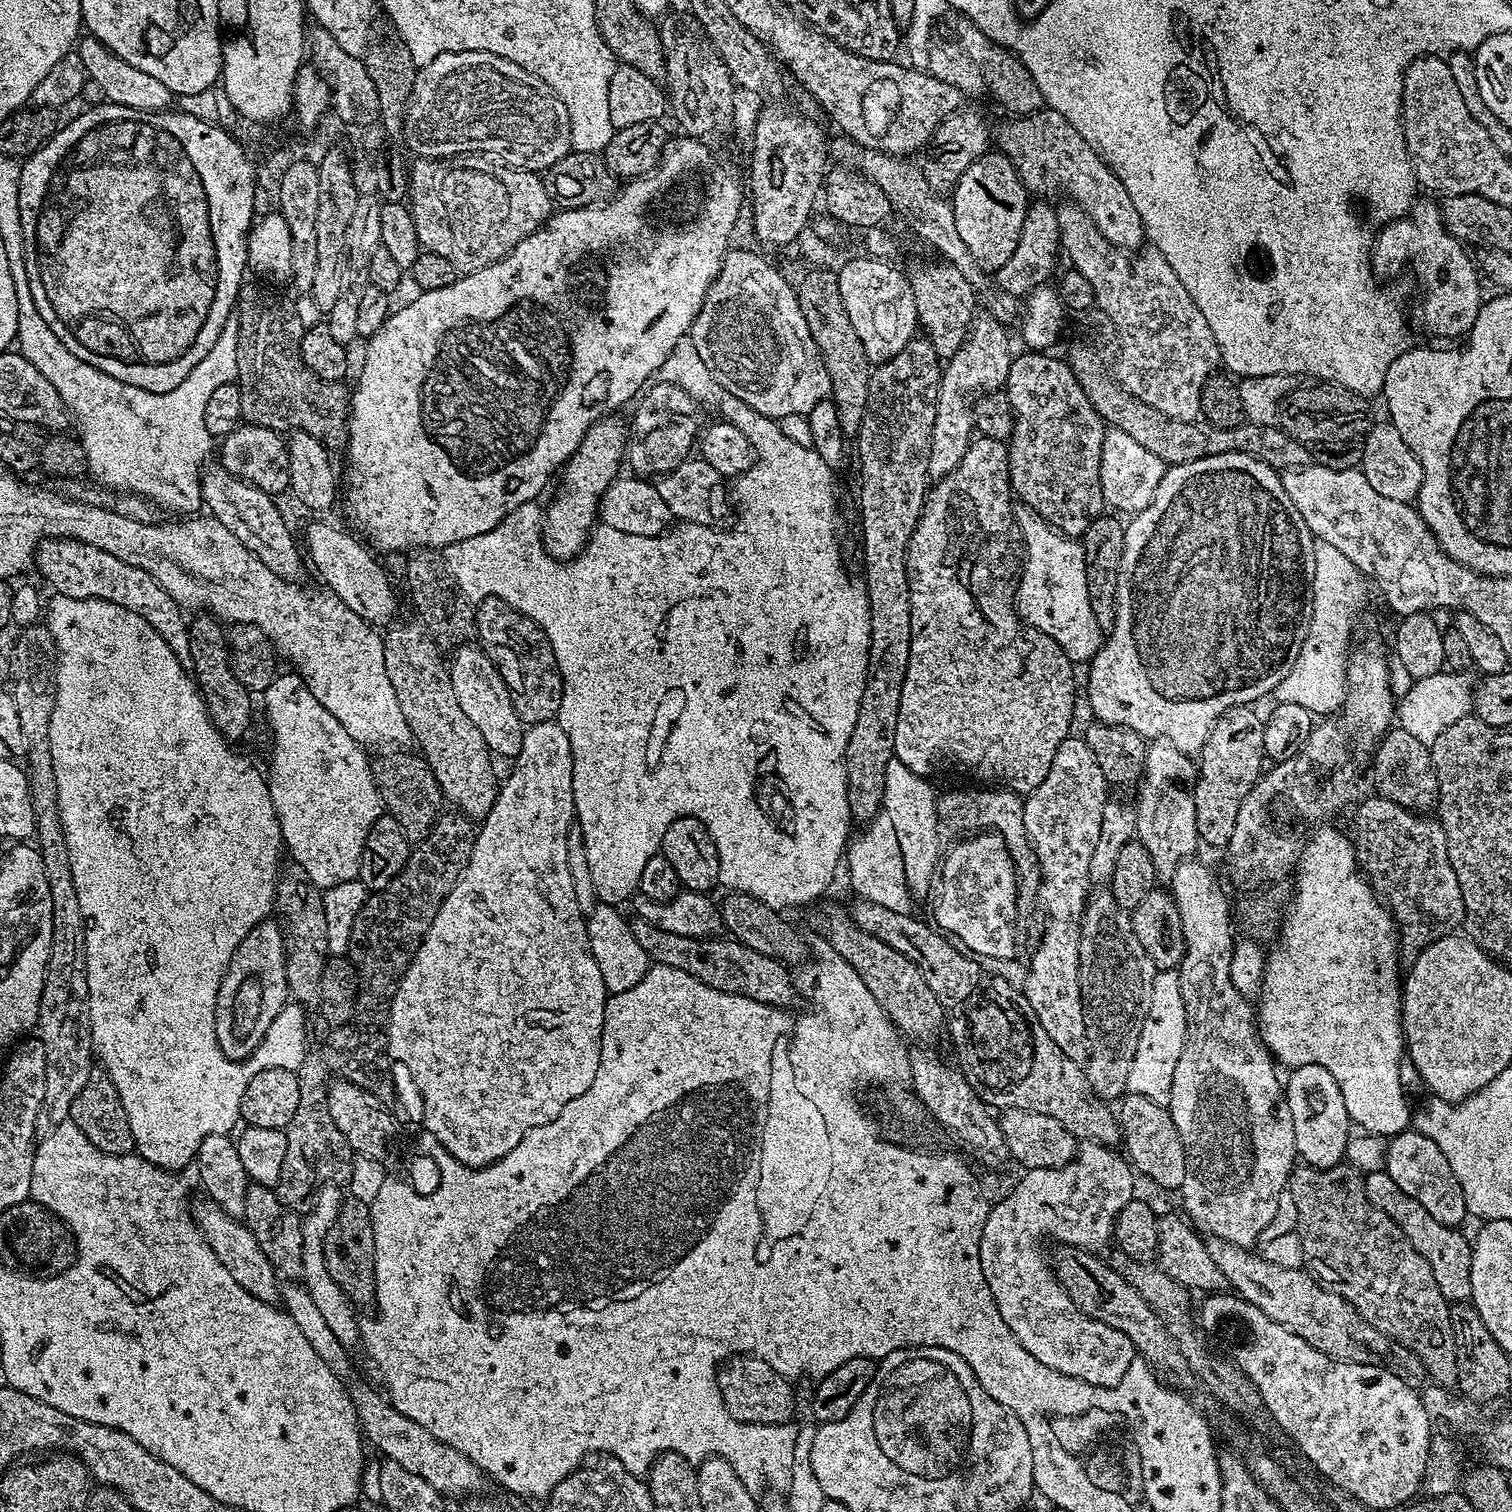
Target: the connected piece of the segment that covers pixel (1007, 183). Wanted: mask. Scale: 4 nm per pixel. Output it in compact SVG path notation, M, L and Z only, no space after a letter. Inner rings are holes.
M989 150L973 162L969 168L958 178L955 188L950 193L955 225L958 226L959 237L966 244L969 254L974 262L988 274L995 273L1010 254L1014 254L1014 246L1018 246L1018 234L1022 234L1024 219L1028 213L1030 203L1029 193L1020 181L1015 166L1010 158L999 150Z

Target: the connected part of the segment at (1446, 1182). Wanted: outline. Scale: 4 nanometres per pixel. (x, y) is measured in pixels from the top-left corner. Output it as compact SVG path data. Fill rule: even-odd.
M1409 1130L1391 1137L1386 1144L1384 1168L1390 1178L1398 1182L1399 1188L1422 1202L1422 1207L1437 1222L1442 1222L1442 1226L1459 1229L1460 1223L1469 1219L1466 1194L1462 1194L1462 1186L1458 1186L1458 1178L1454 1178L1454 1170L1450 1170L1446 1154L1442 1154L1442 1150L1438 1150L1438 1142L1426 1138L1426 1134Z

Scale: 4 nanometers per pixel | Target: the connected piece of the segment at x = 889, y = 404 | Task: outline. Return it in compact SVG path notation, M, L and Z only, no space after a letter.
M913 338L886 362L875 365L868 378L866 394L866 414L862 414L862 426L854 438L856 456L860 459L860 532L864 535L864 580L862 587L868 595L868 613L870 614L870 646L868 647L868 673L862 690L862 702L858 706L858 722L854 722L854 734L846 742L844 765L846 766L846 786L848 787L848 814L853 821L867 822L881 815L883 806L883 787L886 779L886 766L894 757L894 730L898 730L898 706L902 702L902 682L906 682L906 666L910 666L910 638L912 637L912 603L910 602L910 582L908 581L908 539L914 534L920 514L924 511L924 497L930 487L928 463L930 462L930 434L934 430L934 414L938 402L938 386L942 371L941 357L937 356L934 346L927 338Z

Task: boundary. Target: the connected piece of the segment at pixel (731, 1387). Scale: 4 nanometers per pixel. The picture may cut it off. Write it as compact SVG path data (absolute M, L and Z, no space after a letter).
M736 1355L728 1358L719 1367L718 1386L721 1388L722 1401L734 1418L744 1423L787 1424L796 1412L796 1392L792 1389L793 1381L787 1376L778 1374L774 1366L770 1366L762 1358L749 1355Z

